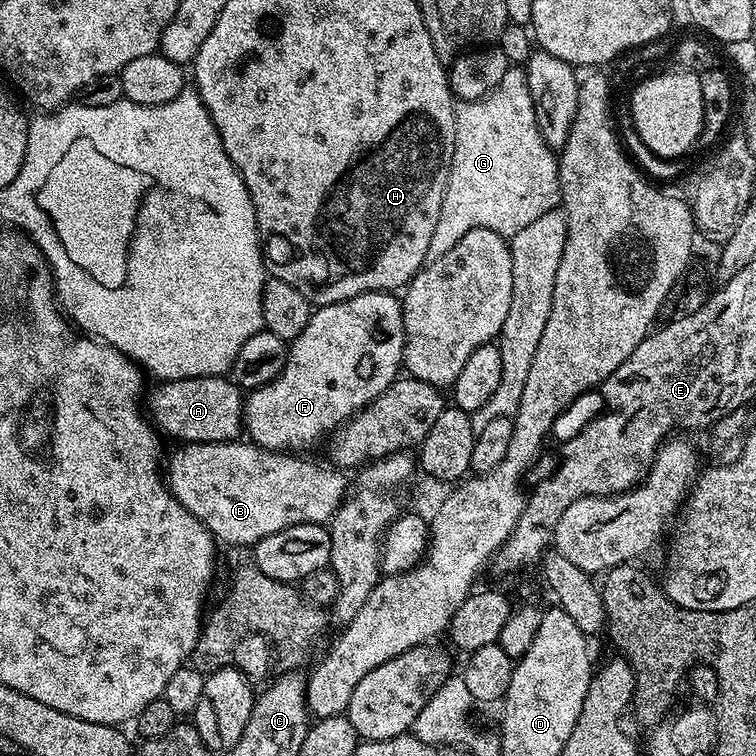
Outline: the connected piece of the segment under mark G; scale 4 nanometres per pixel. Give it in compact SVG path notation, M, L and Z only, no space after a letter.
M520 90L520 92L504 91L488 92L480 100L466 100L456 104L454 154L450 162L448 181L446 182L446 190L442 198L442 208L438 210L438 224L434 226L434 235L430 238L429 257L435 258L446 254L472 228L489 228L502 237L511 238L518 234L520 230L529 226L530 222L537 221L542 211L542 205L540 205L540 148L542 149L542 141L538 130L538 122L534 118L534 102L526 90Z

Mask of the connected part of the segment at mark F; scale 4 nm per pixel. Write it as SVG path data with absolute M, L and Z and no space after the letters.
M367 292L337 304L317 307L310 322L306 322L306 330L288 344L286 366L278 378L247 393L243 426L246 436L248 432L247 439L257 448L268 448L271 452L314 447L316 440L323 441L397 380L404 362L404 339L401 301L393 293Z

